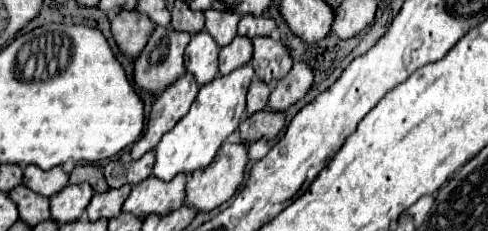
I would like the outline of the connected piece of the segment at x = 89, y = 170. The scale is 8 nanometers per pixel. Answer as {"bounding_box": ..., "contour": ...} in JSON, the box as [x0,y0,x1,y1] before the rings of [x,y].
{"bounding_box":[70,165,110,193],"contour":[[[76,165],[74,167],[74,171],[70,173],[70,183],[82,183],[82,181],[88,181],[94,187],[94,191],[98,191],[98,193],[110,189],[106,185],[106,177],[104,177],[102,169],[96,165]]]}

